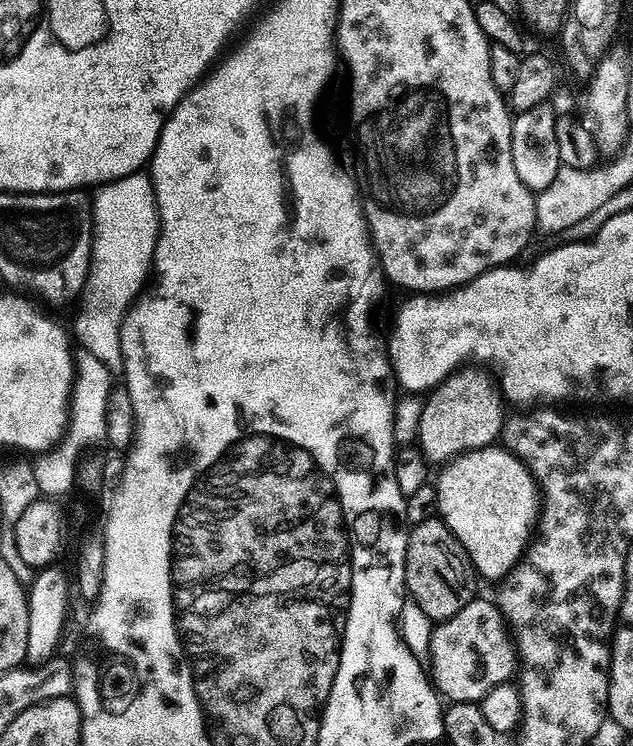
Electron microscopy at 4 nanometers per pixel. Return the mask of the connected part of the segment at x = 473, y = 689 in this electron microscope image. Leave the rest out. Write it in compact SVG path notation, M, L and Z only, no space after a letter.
M477 598L458 614L439 621L432 630L426 664L436 691L448 702L479 702L494 686L509 683L518 661L504 616L495 603Z

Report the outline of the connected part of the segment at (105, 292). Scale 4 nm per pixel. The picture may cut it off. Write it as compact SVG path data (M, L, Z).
M143 171L111 180L95 189L92 201L92 257L88 260L88 276L84 280L80 309L76 312L75 343L98 358L111 374L124 371L120 327L124 315L137 296L144 291L152 271L152 255L156 249L156 235L160 232L160 215L156 212L156 195L152 189L152 177Z

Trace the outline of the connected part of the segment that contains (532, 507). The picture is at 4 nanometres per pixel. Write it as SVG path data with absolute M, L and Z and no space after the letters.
M503 446L476 448L472 452L462 452L453 456L443 465L440 477L435 477L437 502L436 512L444 525L452 531L454 538L462 542L466 554L472 559L477 573L488 580L503 578L524 555L534 532L538 518L538 489L528 468L513 452Z

